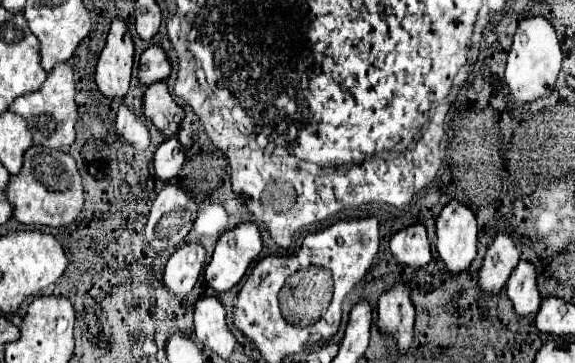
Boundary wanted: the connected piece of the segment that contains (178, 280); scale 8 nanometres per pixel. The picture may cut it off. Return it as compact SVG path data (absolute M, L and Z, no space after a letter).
M188 243L178 247L164 267L162 285L176 297L188 295L200 277L204 261L206 253L200 243Z

